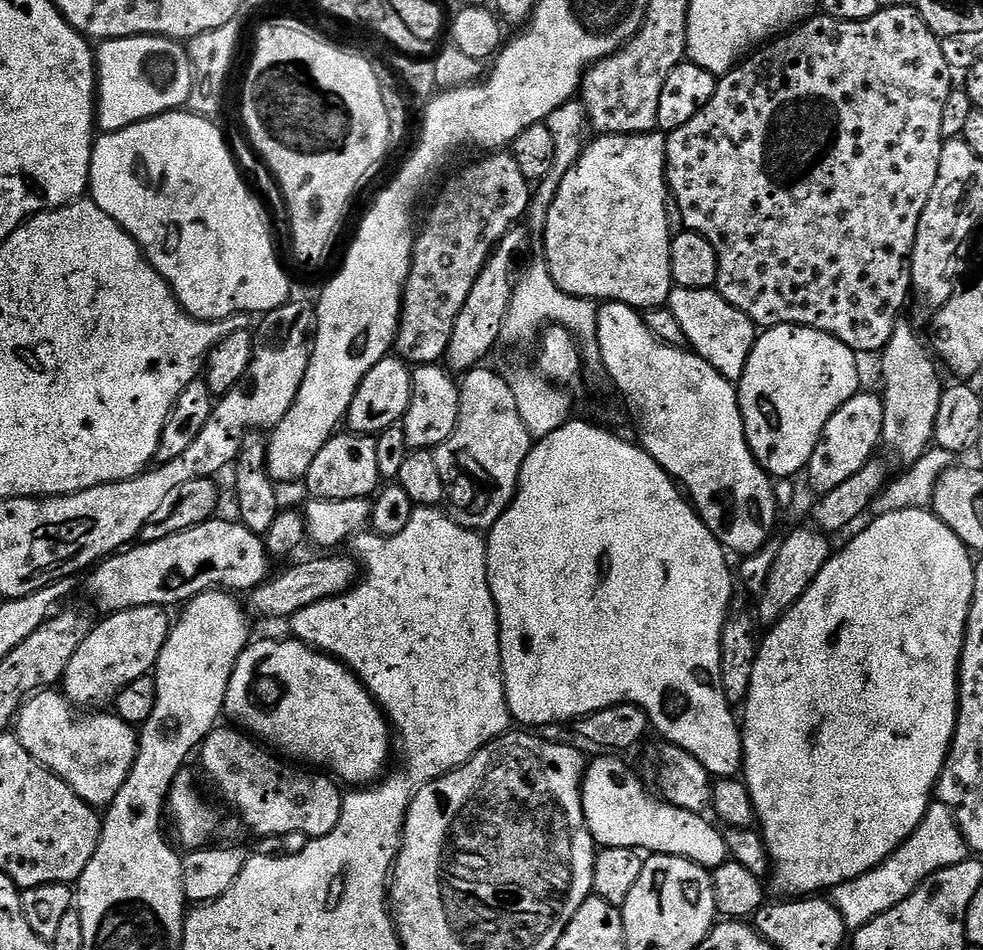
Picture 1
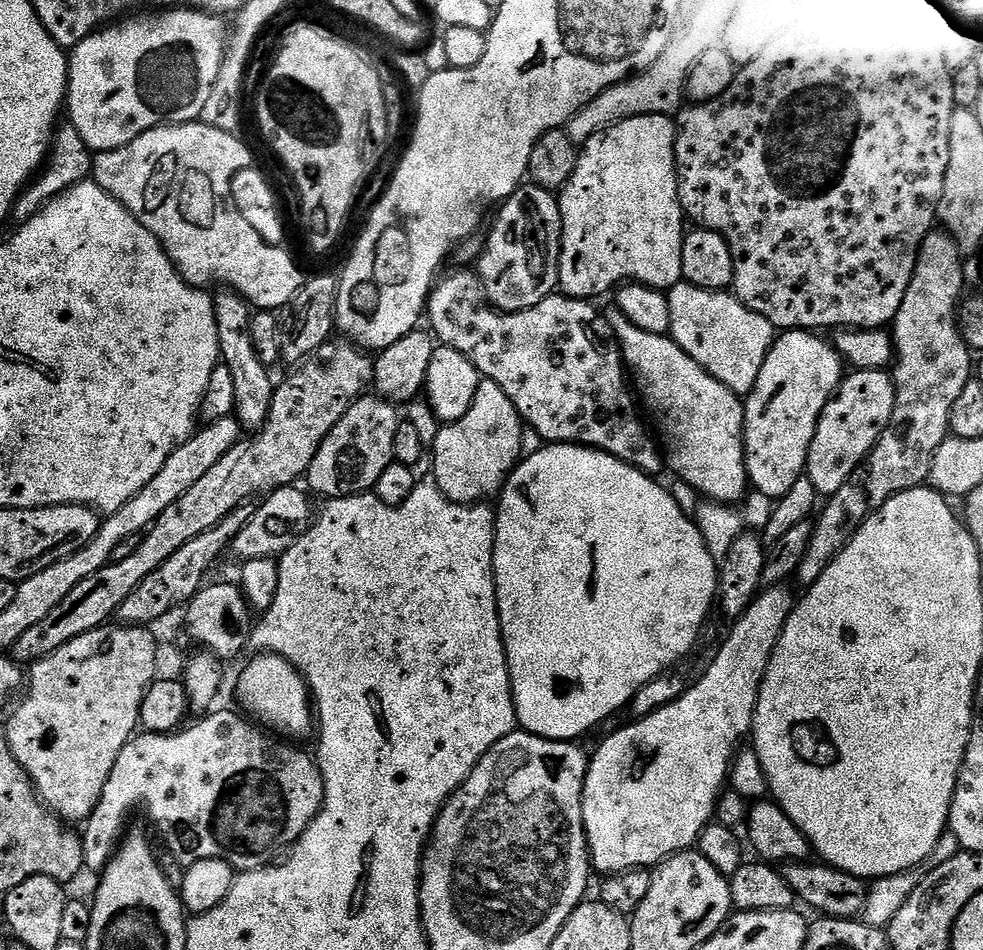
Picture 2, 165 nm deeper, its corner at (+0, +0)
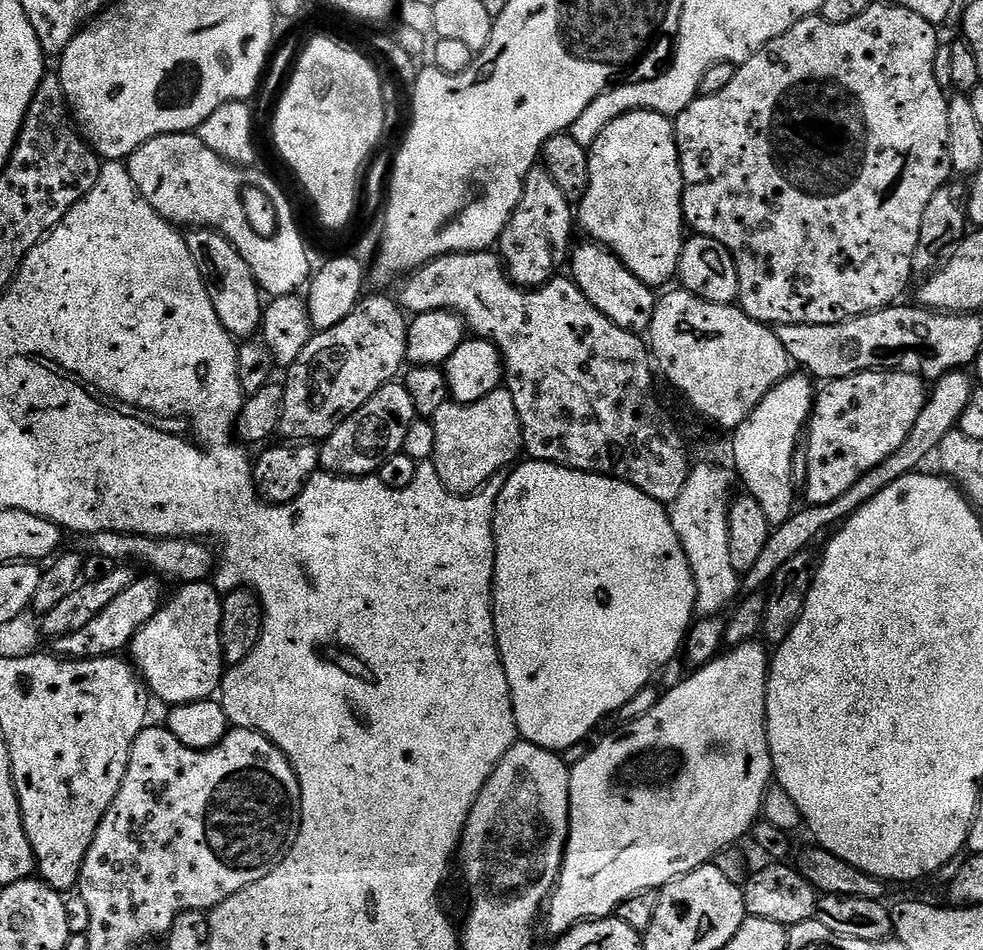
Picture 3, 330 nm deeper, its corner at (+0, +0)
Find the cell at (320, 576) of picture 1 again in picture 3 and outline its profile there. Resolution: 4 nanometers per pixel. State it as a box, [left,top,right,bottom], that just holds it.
[130,583,226,706]

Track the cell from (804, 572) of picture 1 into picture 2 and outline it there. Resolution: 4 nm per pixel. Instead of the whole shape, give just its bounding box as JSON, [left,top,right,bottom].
[584,586,794,874]

